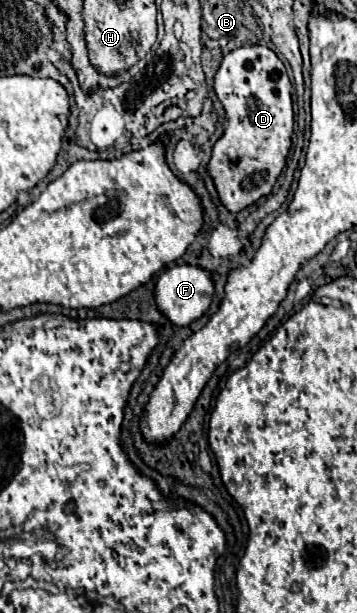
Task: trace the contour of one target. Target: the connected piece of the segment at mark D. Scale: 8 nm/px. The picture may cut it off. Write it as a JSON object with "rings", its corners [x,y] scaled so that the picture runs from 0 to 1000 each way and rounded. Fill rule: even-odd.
{"rings":[[[681,75],[625,95],[597,147],[630,179],[636,202],[625,222],[597,235],[580,284],[602,300],[613,330],[658,349],[748,320],[798,271],[821,219],[815,134],[765,82]]]}

